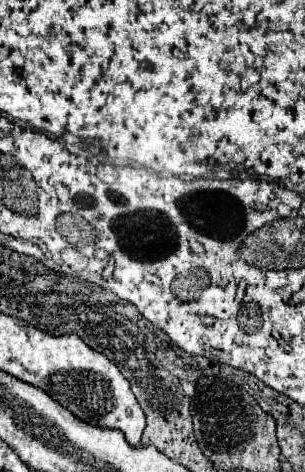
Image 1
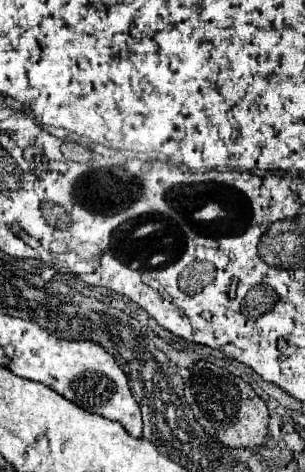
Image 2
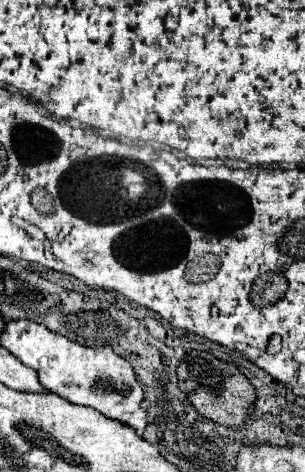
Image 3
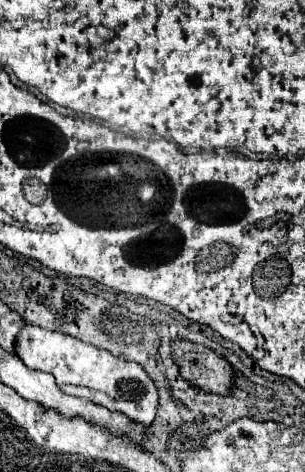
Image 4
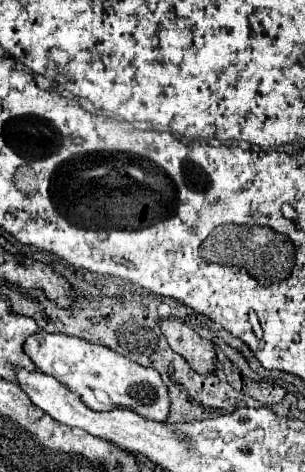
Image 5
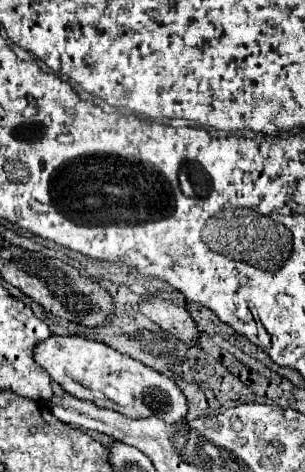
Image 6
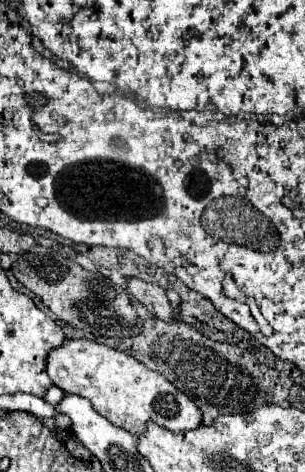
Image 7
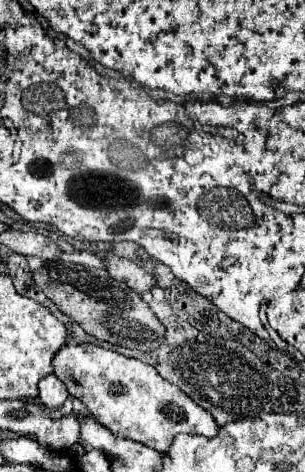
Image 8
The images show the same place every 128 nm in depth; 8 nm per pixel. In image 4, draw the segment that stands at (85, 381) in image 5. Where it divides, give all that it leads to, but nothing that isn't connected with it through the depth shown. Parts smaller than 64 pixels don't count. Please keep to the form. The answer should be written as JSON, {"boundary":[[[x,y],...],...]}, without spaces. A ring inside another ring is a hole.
{"boundary":[[[26,324],[14,342],[14,354],[28,366],[42,372],[48,372],[56,378],[58,388],[65,394],[78,398],[86,398],[98,406],[108,408],[110,412],[122,412],[130,420],[138,424],[150,426],[156,408],[158,408],[158,392],[152,384],[150,376],[136,362],[128,362],[100,350],[96,346],[84,344],[68,334],[52,332],[40,326]]]}

